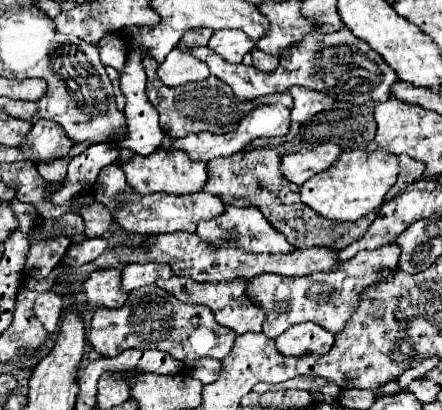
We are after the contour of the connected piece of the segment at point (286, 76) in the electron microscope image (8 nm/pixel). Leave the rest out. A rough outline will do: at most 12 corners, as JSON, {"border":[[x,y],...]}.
{"border":[[347,28],[303,36],[273,72],[191,54],[241,102],[291,86],[389,100],[393,68]]}

